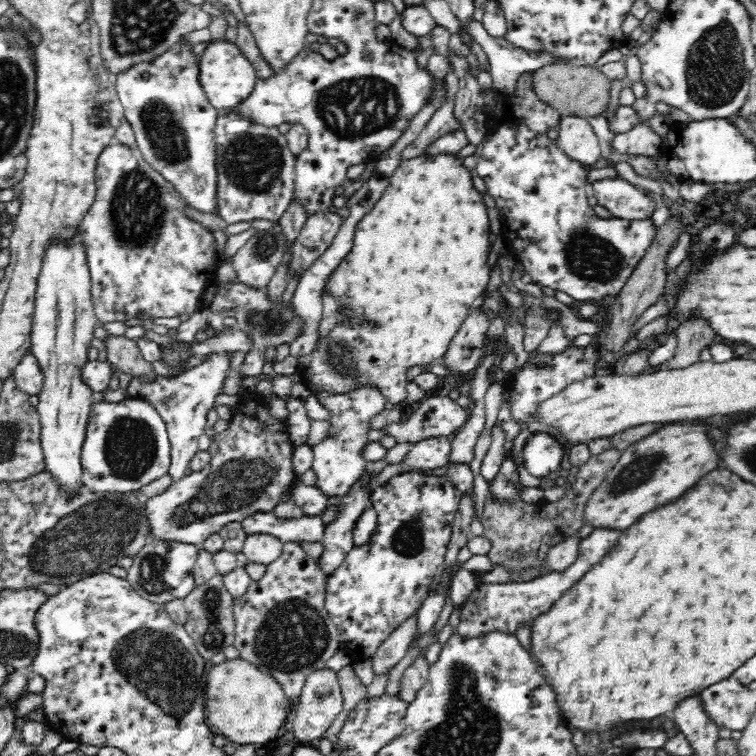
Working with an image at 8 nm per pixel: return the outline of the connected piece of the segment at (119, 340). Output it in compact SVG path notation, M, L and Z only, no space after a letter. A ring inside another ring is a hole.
M108 331L104 338L107 360L115 370L132 375L148 375L156 379L152 362L147 362L140 354L135 339L126 337L125 333L114 334Z

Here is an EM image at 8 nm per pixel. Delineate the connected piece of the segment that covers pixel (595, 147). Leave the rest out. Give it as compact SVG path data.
M561 115L556 144L573 160L589 167L602 164L600 140L590 120L579 116Z

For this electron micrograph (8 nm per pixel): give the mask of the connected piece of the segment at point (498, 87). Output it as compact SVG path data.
M480 21L472 22L470 31L482 43L490 62L493 88L497 92L509 93L514 86L515 76L520 71L536 71L544 65L552 64L547 54L528 54L522 48L505 40L494 40Z

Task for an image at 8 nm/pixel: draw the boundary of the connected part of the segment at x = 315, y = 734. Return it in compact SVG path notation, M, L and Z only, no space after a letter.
M323 669L306 677L300 699L296 700L291 709L291 721L293 723L292 737L296 743L317 743L324 736L330 726L334 724L336 716L344 710L341 687L336 673L329 669Z

